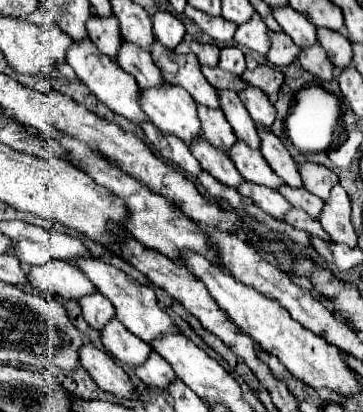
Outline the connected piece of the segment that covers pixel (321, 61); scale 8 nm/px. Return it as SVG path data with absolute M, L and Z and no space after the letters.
M317 43L317 47L311 47L307 51L301 51L299 63L301 63L301 67L305 71L313 73L313 77L319 79L321 83L329 83L335 77L333 63L327 59L327 53L323 51L323 47L319 43Z

